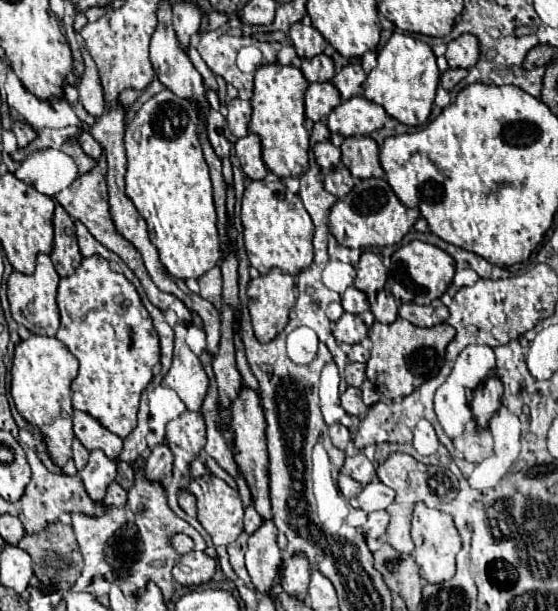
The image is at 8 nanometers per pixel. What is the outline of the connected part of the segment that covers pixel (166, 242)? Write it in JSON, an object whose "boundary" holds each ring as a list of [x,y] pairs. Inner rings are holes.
{"boundary":[[[164,89],[142,105],[142,109],[132,119],[130,127],[126,125],[126,133],[124,133],[124,147],[128,155],[126,195],[132,199],[140,215],[146,219],[150,241],[156,245],[162,265],[172,277],[178,279],[200,279],[208,269],[216,267],[220,261],[212,183],[196,127],[198,127],[198,113],[192,107],[192,103],[176,97],[174,93],[170,93],[170,89]]]}

